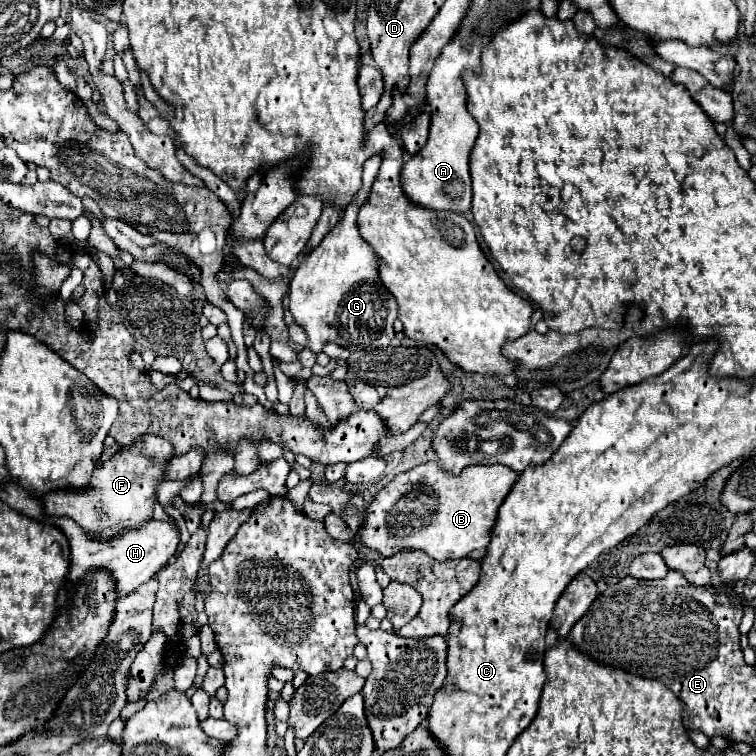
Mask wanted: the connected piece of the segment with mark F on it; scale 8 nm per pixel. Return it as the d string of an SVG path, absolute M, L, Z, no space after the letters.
M149 436L145 444L141 442L123 448L111 460L103 462L101 468L95 470L93 486L89 490L83 492L59 490L47 494L43 500L45 510L49 516L67 516L87 530L103 530L111 524L123 524L123 526L145 524L153 516L155 486L159 480L165 480L163 470L171 456L173 456L173 446L167 440L159 436Z

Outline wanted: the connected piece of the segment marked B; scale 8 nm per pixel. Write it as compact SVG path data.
M437 462L415 466L395 476L367 506L367 520L359 530L363 546L377 550L383 558L401 550L427 552L437 562L467 558L469 552L487 548L497 510L515 484L517 474L501 464L467 466L461 476L443 472Z

